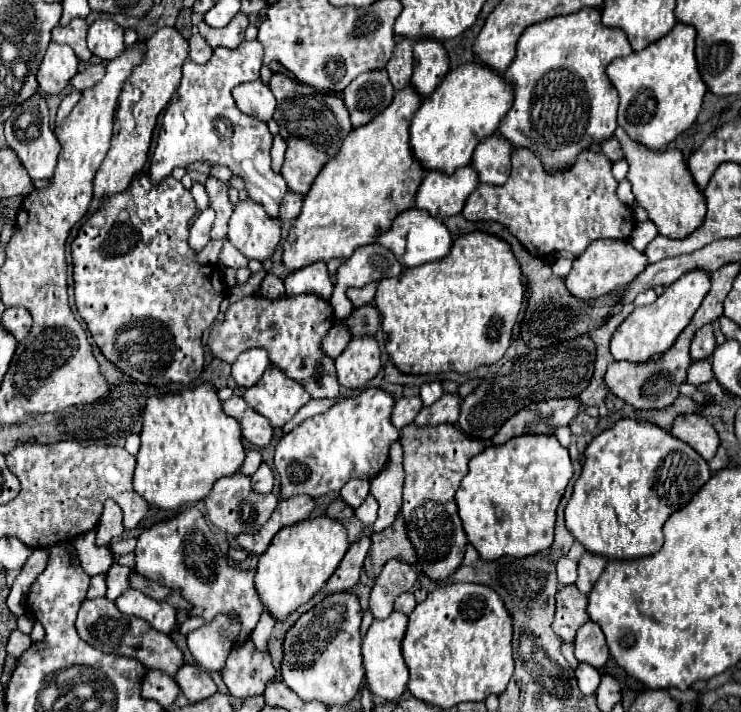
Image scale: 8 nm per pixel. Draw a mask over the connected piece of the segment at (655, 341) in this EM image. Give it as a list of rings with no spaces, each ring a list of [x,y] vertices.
[[[693,270],[685,276],[681,276],[679,280],[675,280],[673,284],[669,284],[667,290],[657,298],[655,304],[635,308],[625,318],[625,322],[615,330],[615,334],[611,338],[613,358],[615,360],[627,360],[627,362],[633,362],[633,364],[643,364],[651,356],[667,352],[675,344],[675,340],[683,332],[683,328],[691,322],[701,300],[709,292],[709,286],[711,286],[709,284],[709,272]]]

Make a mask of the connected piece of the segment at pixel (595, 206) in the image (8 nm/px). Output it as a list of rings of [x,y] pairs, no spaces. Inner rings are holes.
[[[513,148],[509,180],[501,186],[479,184],[467,196],[461,214],[471,222],[493,220],[503,224],[535,258],[561,250],[579,256],[593,240],[627,240],[637,224],[633,210],[617,196],[611,160],[603,152],[595,154],[591,150],[583,150],[569,172],[547,174],[531,150]]]

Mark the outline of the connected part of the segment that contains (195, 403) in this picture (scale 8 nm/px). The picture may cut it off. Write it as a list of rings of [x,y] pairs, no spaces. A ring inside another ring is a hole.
[[[211,384],[169,396],[151,396],[143,412],[141,450],[133,478],[135,492],[151,506],[179,510],[203,500],[215,480],[233,476],[245,460],[241,428],[221,410],[221,400]]]

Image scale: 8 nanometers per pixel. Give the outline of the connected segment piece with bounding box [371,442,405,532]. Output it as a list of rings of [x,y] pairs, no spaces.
[[[399,442],[391,446],[389,462],[385,468],[371,480],[371,494],[379,502],[379,516],[374,523],[374,532],[381,532],[393,524],[401,508],[401,490],[403,490],[403,448]]]

